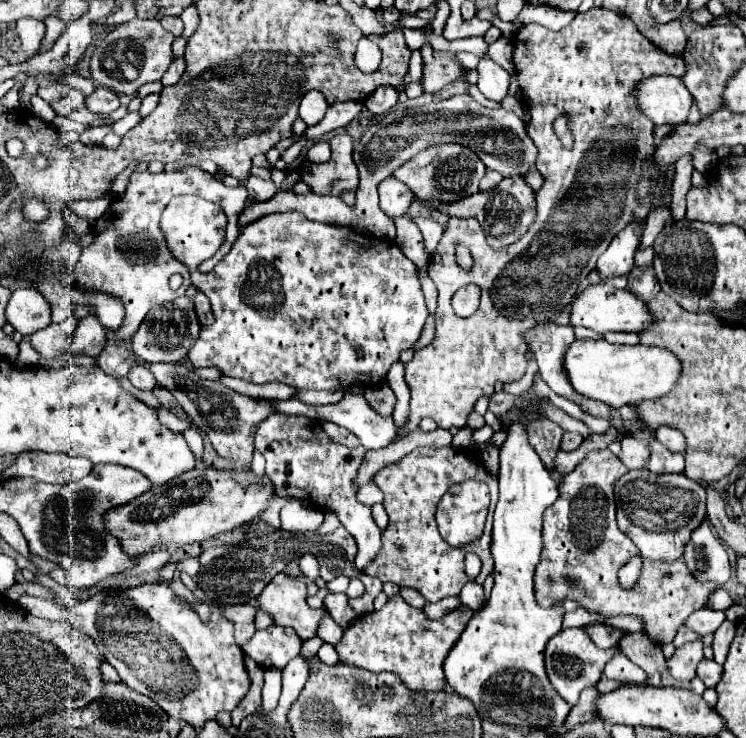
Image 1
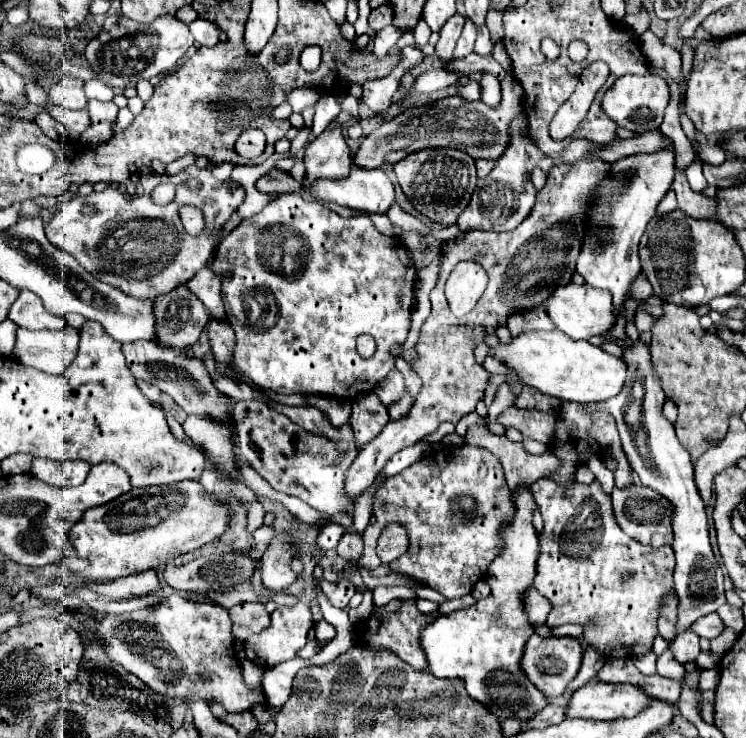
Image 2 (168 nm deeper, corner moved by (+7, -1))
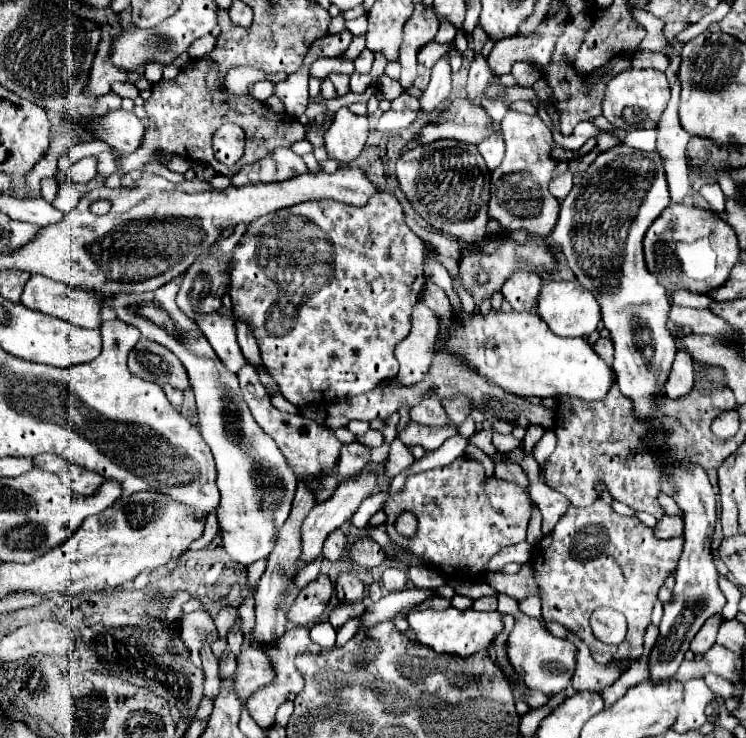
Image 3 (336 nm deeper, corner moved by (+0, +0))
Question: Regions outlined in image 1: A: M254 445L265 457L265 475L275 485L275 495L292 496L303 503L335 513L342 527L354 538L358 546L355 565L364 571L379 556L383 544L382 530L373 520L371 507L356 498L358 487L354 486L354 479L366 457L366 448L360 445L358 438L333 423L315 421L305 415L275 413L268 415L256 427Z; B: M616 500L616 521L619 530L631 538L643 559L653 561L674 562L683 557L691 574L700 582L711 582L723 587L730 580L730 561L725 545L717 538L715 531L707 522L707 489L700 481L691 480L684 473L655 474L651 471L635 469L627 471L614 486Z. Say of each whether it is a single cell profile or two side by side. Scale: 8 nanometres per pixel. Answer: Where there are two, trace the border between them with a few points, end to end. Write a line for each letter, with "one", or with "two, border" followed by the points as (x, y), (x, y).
A: two, border (323, 422), (321, 425), (323, 430), (332, 439), (350, 447), (359, 446)
B: two, border (706, 521), (704, 520), (691, 533), (690, 538), (683, 546), (682, 556)

